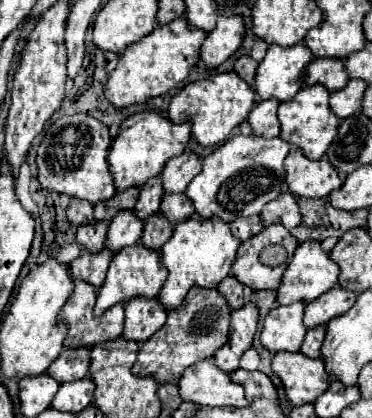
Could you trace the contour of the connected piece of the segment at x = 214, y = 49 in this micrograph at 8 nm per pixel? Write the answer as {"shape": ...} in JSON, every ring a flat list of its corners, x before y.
{"shape":[[220,17,214,31,208,33,206,41,202,43,200,59,208,69,222,65,230,55,238,51,244,41,246,23,244,17]]}

